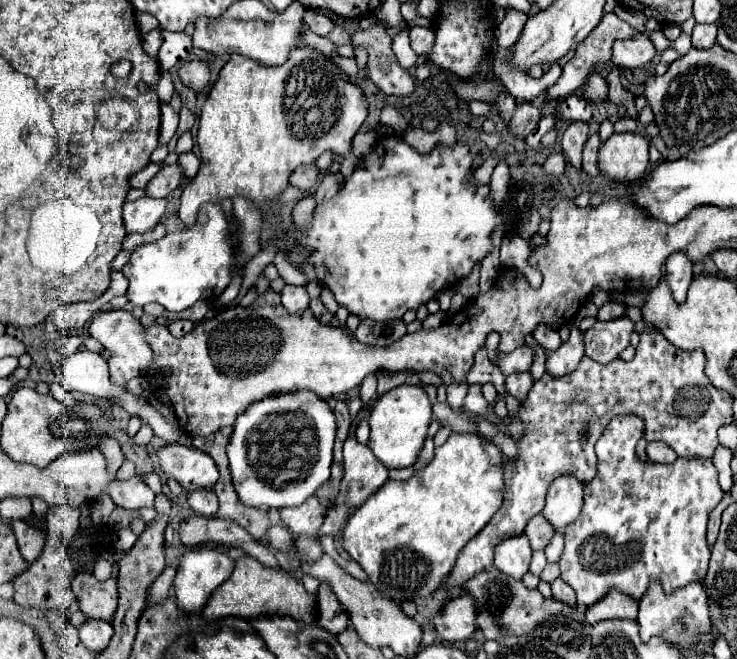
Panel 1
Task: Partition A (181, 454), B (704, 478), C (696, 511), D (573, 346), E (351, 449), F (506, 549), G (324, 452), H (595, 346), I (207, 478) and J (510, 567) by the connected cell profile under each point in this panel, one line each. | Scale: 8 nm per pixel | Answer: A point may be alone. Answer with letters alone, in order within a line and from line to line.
A I
B C
D
E
F J
G
H

